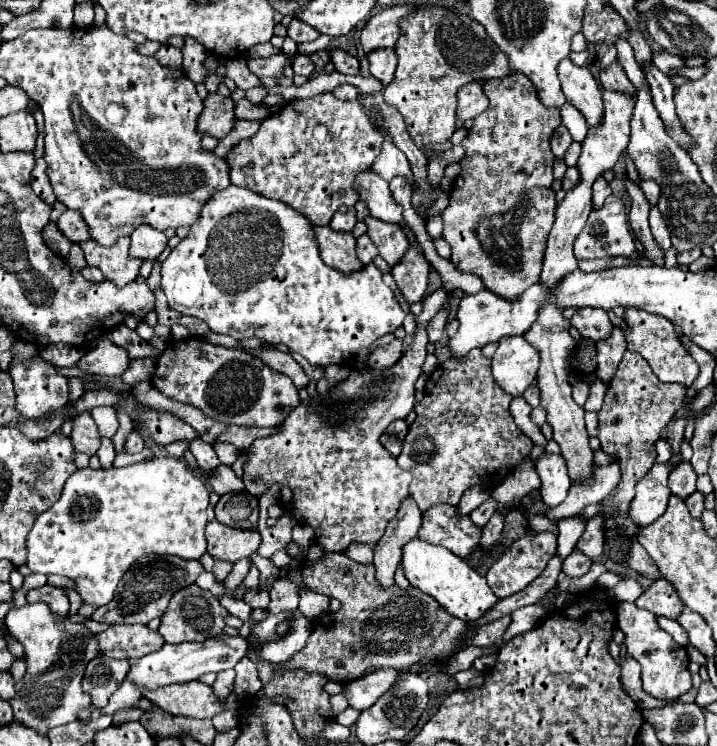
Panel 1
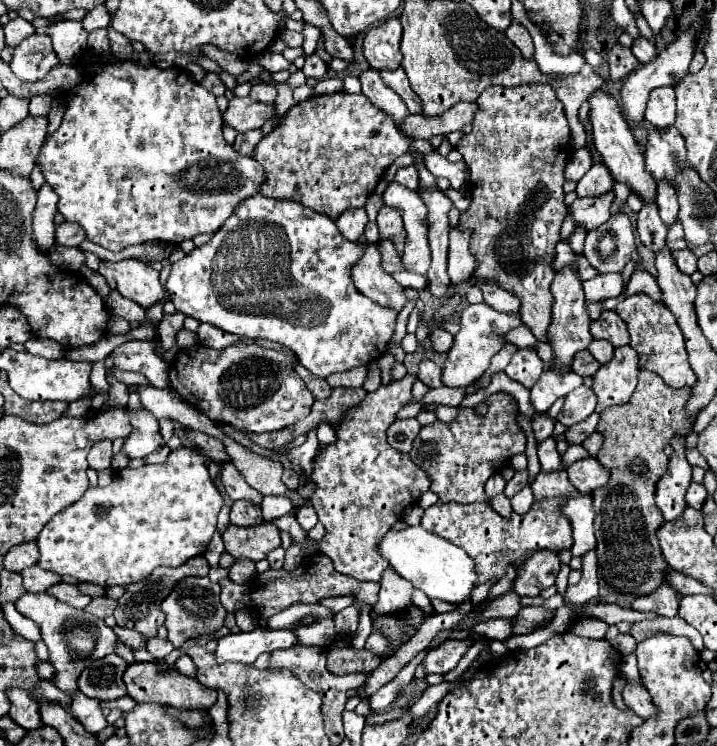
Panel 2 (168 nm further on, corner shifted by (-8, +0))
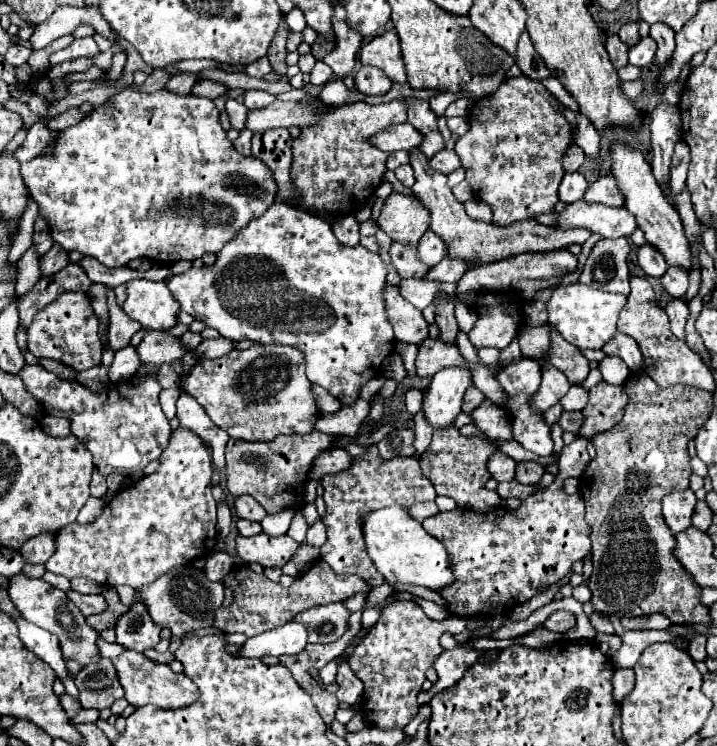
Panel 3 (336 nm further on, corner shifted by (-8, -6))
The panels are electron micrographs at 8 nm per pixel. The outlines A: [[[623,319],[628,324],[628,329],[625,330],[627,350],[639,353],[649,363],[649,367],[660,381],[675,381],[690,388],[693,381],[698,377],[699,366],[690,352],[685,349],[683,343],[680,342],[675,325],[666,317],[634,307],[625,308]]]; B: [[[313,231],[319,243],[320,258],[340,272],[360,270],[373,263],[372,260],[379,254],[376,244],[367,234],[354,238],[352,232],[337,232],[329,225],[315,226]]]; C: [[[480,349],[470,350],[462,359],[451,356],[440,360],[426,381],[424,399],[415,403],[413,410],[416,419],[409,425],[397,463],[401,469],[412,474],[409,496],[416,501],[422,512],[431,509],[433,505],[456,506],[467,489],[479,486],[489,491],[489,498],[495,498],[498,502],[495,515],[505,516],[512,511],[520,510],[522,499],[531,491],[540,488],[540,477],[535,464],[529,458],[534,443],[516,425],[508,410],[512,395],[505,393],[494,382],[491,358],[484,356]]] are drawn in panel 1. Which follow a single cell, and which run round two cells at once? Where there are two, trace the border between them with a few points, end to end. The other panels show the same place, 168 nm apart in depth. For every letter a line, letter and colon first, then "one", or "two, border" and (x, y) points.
A: one
B: two, border (357, 238), (354, 250), (357, 258), (363, 265)
C: two, border (528, 458), (526, 457), (520, 462), (489, 492)

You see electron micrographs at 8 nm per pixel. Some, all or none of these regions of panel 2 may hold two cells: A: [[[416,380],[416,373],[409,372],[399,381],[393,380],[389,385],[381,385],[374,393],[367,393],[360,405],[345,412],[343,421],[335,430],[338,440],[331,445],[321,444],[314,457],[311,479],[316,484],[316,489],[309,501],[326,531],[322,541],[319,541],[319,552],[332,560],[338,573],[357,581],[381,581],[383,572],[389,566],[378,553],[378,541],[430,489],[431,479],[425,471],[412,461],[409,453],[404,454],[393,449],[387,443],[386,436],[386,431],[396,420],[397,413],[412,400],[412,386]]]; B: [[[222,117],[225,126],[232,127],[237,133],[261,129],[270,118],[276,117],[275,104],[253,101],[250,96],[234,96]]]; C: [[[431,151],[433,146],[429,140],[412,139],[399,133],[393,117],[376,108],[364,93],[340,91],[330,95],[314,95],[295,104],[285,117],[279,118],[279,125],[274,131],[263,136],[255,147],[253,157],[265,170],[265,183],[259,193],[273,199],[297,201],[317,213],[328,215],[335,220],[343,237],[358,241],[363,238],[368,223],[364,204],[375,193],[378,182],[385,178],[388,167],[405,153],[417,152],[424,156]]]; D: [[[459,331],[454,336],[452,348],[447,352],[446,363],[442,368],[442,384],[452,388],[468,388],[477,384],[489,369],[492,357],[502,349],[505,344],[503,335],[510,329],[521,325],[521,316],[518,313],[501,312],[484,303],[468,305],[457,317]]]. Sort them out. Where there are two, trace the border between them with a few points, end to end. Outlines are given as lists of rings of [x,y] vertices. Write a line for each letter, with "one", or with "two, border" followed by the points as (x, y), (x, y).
A: one
B: one
C: two, border (362, 208), (347, 208), (335, 220)
D: one

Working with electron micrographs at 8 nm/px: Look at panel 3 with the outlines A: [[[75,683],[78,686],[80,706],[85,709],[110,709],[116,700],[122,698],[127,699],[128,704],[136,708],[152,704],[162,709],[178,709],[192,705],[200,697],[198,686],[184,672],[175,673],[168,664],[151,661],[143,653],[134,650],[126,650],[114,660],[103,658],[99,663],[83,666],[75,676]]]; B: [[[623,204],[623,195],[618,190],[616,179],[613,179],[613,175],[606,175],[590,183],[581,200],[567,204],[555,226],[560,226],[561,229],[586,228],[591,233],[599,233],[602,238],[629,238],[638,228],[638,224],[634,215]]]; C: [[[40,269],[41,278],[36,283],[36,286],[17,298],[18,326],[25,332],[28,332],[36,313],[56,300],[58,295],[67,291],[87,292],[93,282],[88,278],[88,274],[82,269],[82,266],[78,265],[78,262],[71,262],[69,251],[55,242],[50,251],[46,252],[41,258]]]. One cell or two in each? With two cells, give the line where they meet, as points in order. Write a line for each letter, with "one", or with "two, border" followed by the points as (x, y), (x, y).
A: two, border (112, 660), (111, 663), (117, 673), (117, 679), (123, 688), (125, 697)
B: two, border (580, 200), (598, 202), (614, 207), (622, 206)
C: two, border (70, 262), (53, 274), (45, 275), (41, 278)

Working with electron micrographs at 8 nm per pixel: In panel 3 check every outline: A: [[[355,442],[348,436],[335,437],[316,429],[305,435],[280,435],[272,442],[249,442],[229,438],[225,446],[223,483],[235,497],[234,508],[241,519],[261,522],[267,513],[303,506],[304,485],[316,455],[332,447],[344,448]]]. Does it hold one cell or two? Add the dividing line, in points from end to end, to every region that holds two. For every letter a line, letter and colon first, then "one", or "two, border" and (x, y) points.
A: two, border (235, 498), (242, 493), (249, 494), (263, 508), (266, 514)

